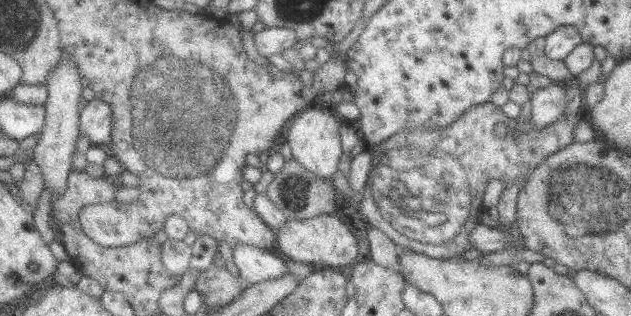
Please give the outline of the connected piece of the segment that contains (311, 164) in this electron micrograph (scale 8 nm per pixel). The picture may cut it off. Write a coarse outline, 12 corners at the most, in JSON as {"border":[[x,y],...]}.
{"border":[[319,102],[286,135],[295,159],[332,179],[344,121]]}

